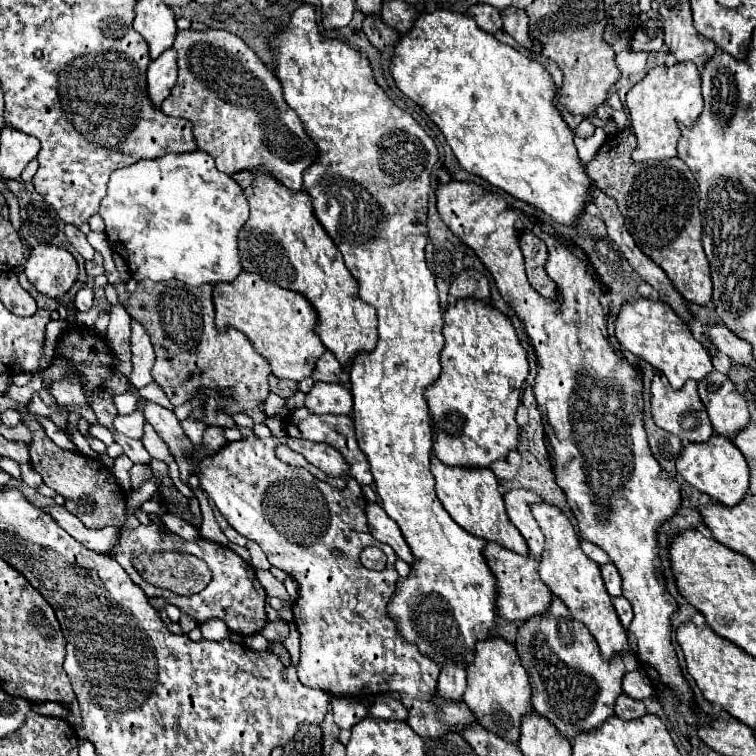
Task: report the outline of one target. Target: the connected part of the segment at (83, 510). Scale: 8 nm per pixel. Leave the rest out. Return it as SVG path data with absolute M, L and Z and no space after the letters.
M23 421L33 431L33 443L29 445L31 465L43 477L45 485L65 497L65 507L89 529L103 529L107 525L121 525L125 521L125 493L117 485L115 475L99 461L85 457L77 451L65 451L57 447L37 421Z

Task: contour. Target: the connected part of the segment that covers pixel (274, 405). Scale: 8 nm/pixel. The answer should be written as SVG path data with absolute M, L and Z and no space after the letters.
M269 393L269 397L265 399L265 415L271 415L273 411L277 411L281 407L285 407L285 399L275 393Z

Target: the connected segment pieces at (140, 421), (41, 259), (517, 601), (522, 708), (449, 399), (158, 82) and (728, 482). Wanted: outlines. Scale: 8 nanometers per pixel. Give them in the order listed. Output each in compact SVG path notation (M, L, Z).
M135 410L129 415L117 415L114 418L116 431L121 432L132 439L141 439L144 435L146 423L143 413Z
M37 245L25 265L27 279L39 293L51 299L61 299L77 281L79 267L73 255L55 245Z
M487 543L485 547L485 559L491 567L491 571L495 573L497 585L499 585L499 599L497 599L497 607L499 607L499 615L507 621L529 621L531 617L543 615L549 611L553 593L549 591L547 585L543 585L543 581L539 579L539 561L531 559L531 557L523 557L517 555L497 543Z
M501 637L477 643L477 657L467 669L467 691L465 705L475 715L477 723L497 737L517 745L521 737L521 719L533 711L531 705L531 685L525 667L519 661L519 655L513 645Z
M461 299L445 311L443 337L441 377L425 391L431 411L433 455L449 467L489 467L491 463L505 459L507 453L517 447L521 427L515 421L515 411L521 403L521 389L529 373L527 353L521 347L509 317L477 299Z
M173 47L167 49L161 57L151 61L147 81L153 105L161 105L161 101L169 95L171 87L177 81L177 53L173 51Z
M713 435L707 443L689 443L677 459L677 473L695 489L707 493L713 501L723 505L737 505L749 491L749 467L743 453L721 435Z

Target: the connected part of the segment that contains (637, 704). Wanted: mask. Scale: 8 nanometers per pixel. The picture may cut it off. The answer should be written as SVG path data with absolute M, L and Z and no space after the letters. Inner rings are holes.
M625 693L619 695L619 699L615 703L615 715L619 719L637 719L637 717L641 717L645 713L647 713L647 709L645 709L645 705L641 701L635 701Z

